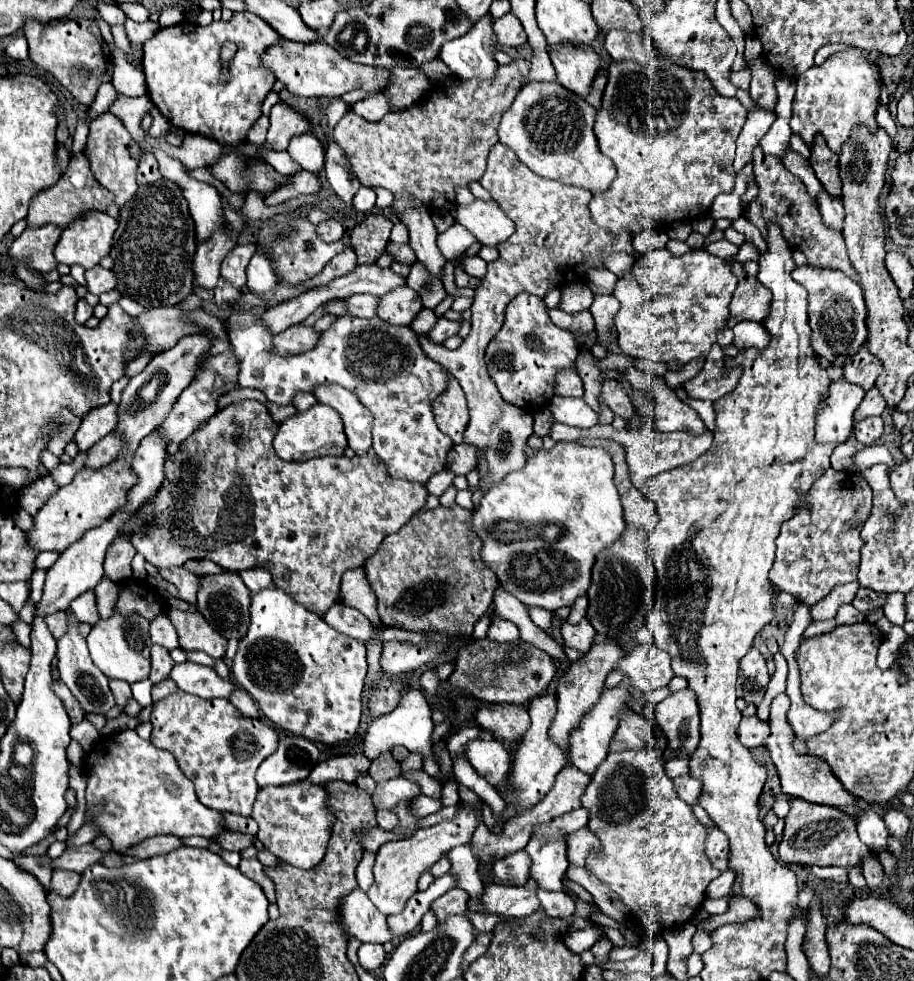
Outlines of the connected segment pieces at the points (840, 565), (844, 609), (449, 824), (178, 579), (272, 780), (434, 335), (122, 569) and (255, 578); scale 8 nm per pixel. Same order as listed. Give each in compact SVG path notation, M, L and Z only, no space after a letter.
M831 467L811 485L803 501L807 513L795 513L781 527L777 557L769 577L777 589L791 593L797 603L813 607L835 585L857 581L859 553L863 547L861 529L871 513L871 487L861 473L845 473Z
M846 604L838 609L835 617L836 623L840 625L851 625L865 620L865 615L855 609L853 605Z
M463 807L459 809L459 815L453 821L443 821L433 825L431 829L419 829L411 839L401 839L401 841L391 841L385 843L375 857L375 867L373 867L373 875L375 881L371 885L371 889L367 891L371 903L383 913L383 915L395 915L403 909L407 897L411 897L417 891L417 879L423 873L423 869L427 871L435 861L439 861L439 857L447 851L451 851L457 845L469 843L471 835L477 827L477 817L471 809Z
M175 567L175 569L159 569L161 577L169 583L173 583L177 587L177 595L179 599L187 601L187 603L195 603L195 593L197 593L197 583L199 583L199 577L185 571L183 567Z
M287 735L279 741L279 747L257 769L257 785L289 785L305 779L319 763L319 749L295 735Z
M441 317L441 319L437 321L437 325L429 331L429 339L431 339L433 343L443 343L445 339L457 335L459 327L461 327L461 323L457 323L457 321L449 321L449 319Z
M121 535L117 537L117 541L113 541L107 549L107 557L105 557L105 575L109 579L113 579L115 583L127 581L131 579L131 561L135 557L135 547L131 545L129 535Z
M255 567L255 569L245 569L245 571L239 571L243 583L249 587L249 591L259 591L259 589L265 589L271 585L271 573L267 573L267 569L263 567Z

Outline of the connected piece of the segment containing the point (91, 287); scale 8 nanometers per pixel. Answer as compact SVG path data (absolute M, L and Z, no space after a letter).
M95 265L91 269L85 271L85 279L87 279L87 291L101 295L105 291L111 291L115 287L115 275L109 269L103 269L101 265Z

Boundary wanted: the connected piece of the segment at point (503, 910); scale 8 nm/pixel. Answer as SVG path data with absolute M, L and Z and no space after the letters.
M489 883L485 887L483 903L489 913L497 913L513 919L529 917L541 907L537 899L537 887L531 883L525 883L523 887L503 887Z

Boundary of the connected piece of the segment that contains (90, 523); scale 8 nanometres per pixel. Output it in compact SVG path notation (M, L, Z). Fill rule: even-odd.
M113 461L111 465L99 469L99 471L89 471L81 469L75 479L61 487L55 495L47 499L47 503L37 511L33 517L33 527L25 533L31 549L35 551L57 551L63 553L71 543L83 537L85 531L101 525L105 519L113 515L117 507L125 503L127 491L135 485L135 473L131 467Z

